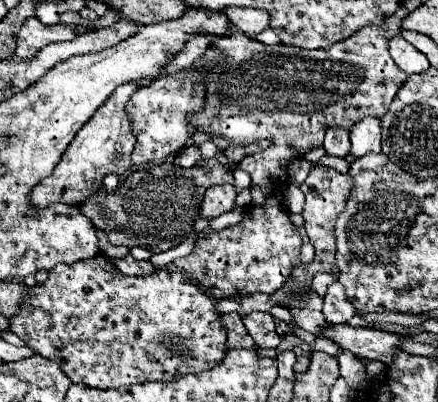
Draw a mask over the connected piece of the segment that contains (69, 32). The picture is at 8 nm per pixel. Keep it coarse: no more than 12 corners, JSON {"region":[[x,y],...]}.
{"region":[[29,17],[17,37],[17,55],[35,57],[49,43],[71,41],[71,25],[43,25]]}

